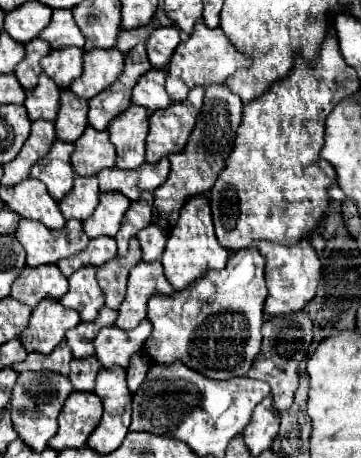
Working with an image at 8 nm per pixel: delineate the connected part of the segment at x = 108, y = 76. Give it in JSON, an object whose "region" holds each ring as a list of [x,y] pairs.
{"region":[[[110,48],[108,52],[86,52],[84,72],[70,84],[70,90],[80,98],[90,100],[110,88],[120,78],[122,70],[124,56],[116,48]]]}

